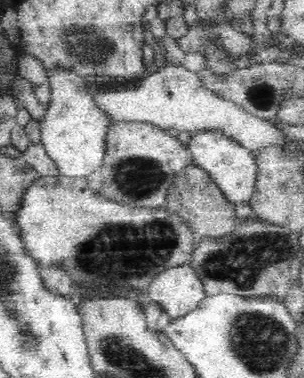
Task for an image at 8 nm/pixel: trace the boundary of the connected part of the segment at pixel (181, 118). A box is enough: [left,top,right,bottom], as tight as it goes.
[89,65,285,152]

